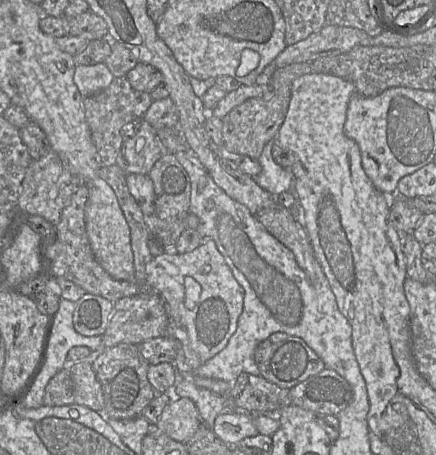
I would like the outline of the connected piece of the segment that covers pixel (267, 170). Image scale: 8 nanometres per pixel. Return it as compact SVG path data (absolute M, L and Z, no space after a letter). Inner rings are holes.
M275 140L268 142L257 159L261 165L261 172L254 181L273 196L278 196L290 190L296 198L295 218L303 225L303 208L298 204L297 193L293 187L293 174L289 168L278 165L272 157Z

